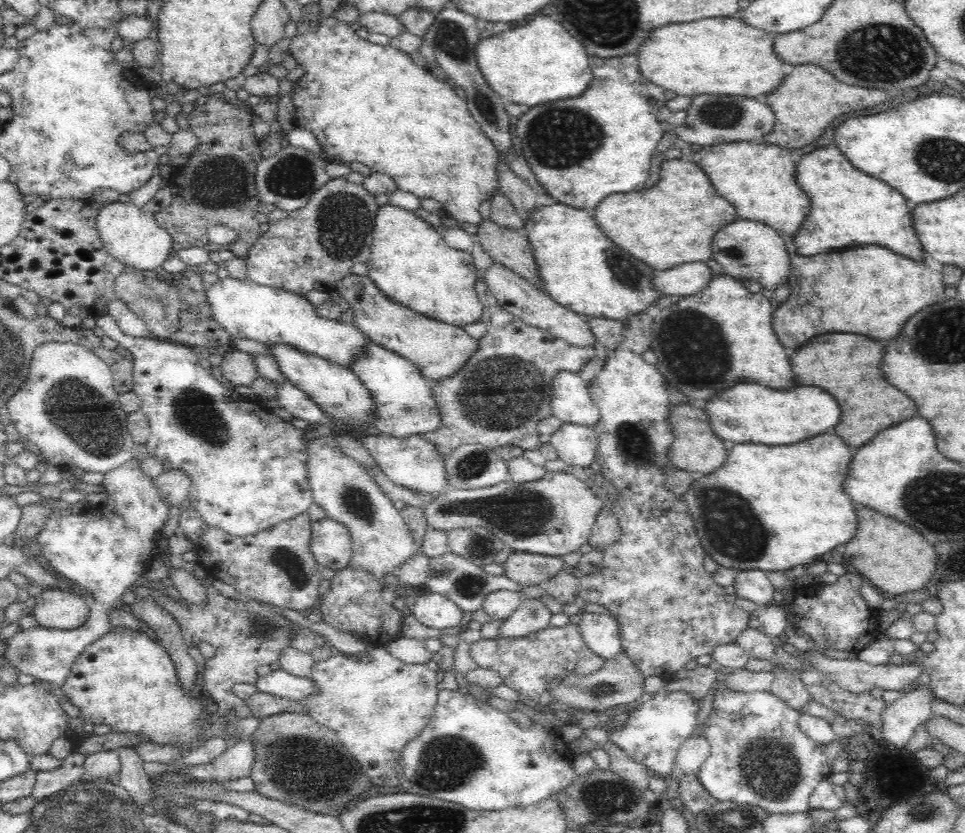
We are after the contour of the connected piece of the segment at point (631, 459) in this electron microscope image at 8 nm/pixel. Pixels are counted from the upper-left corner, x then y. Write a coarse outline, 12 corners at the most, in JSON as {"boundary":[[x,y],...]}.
{"boundary":[[608,349],[588,383],[620,539],[578,595],[642,677],[734,643],[684,501],[663,485],[664,375]]}

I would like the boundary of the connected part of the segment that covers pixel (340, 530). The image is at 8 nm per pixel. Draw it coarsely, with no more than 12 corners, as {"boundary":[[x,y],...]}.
{"boundary":[[328,516],[312,521],[309,548],[334,571],[353,555],[349,528]]}

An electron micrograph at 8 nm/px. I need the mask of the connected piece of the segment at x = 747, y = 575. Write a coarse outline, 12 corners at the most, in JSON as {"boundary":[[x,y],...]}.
{"boundary":[[760,568],[736,571],[739,598],[758,606],[773,600],[774,586]]}

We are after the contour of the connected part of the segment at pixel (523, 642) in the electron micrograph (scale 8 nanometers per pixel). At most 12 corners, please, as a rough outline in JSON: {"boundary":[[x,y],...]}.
{"boundary":[[577,625],[480,638],[469,654],[525,701],[607,661]]}

